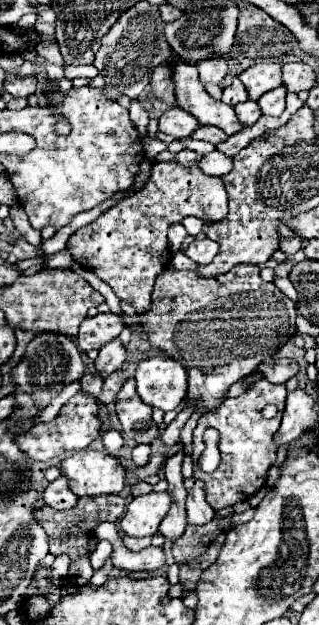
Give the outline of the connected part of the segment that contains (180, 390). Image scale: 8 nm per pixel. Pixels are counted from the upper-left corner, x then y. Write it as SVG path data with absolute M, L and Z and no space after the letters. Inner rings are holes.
M150 357L136 369L136 389L142 401L164 413L176 409L186 397L186 369L170 357Z

